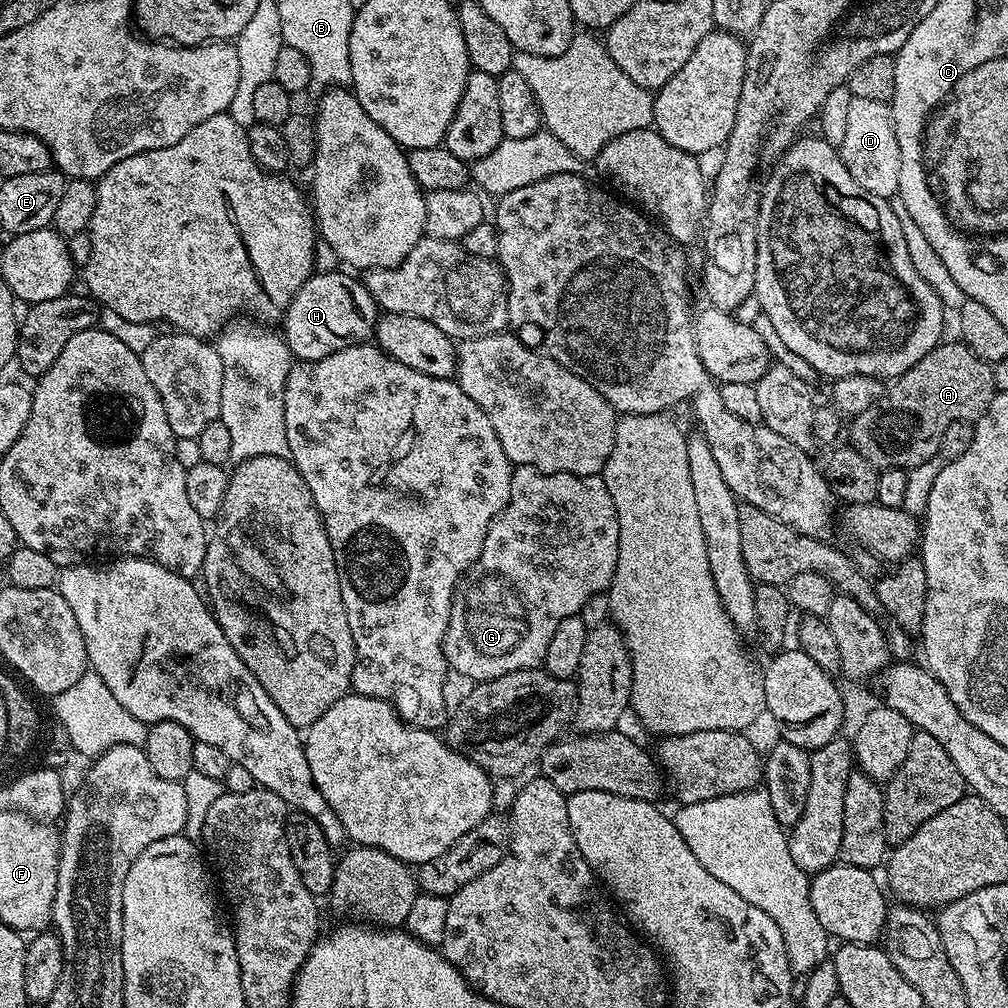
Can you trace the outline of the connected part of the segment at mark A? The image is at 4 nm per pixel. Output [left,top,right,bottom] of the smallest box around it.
[851,339,996,470]

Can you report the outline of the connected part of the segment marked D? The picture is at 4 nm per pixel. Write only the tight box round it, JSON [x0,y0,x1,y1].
[840,96,902,201]

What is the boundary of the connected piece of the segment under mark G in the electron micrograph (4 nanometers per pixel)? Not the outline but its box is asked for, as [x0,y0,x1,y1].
[444,464,618,682]

